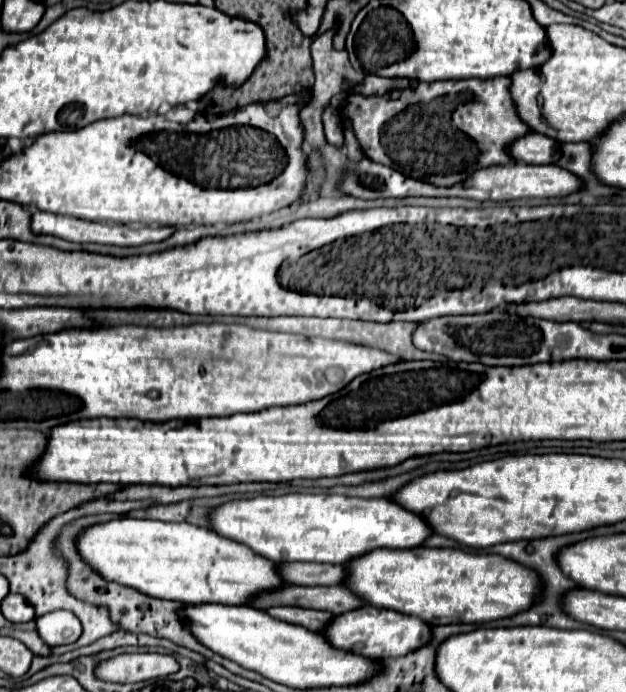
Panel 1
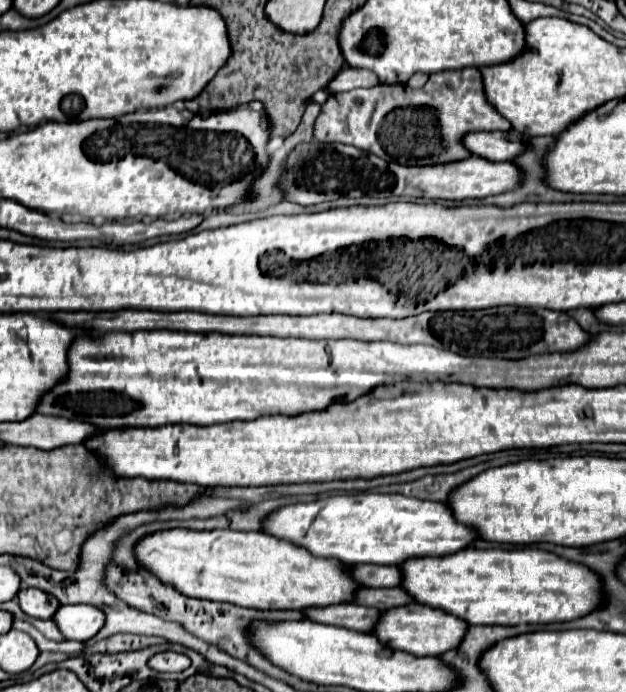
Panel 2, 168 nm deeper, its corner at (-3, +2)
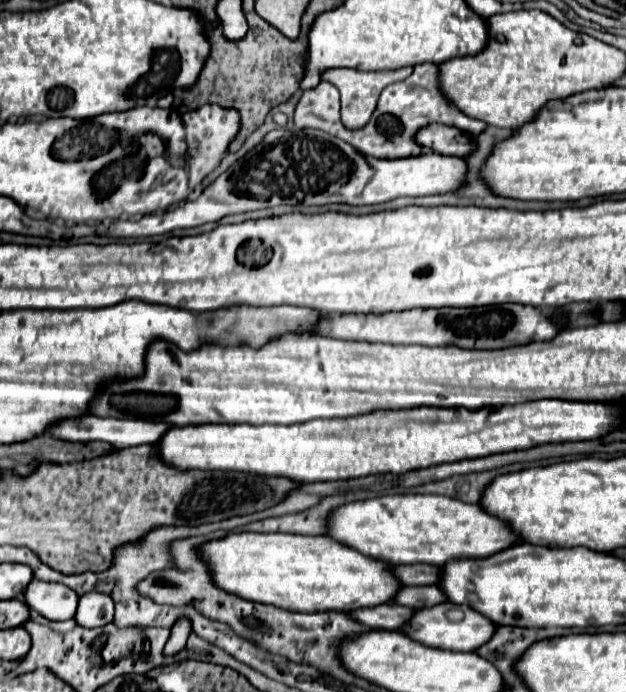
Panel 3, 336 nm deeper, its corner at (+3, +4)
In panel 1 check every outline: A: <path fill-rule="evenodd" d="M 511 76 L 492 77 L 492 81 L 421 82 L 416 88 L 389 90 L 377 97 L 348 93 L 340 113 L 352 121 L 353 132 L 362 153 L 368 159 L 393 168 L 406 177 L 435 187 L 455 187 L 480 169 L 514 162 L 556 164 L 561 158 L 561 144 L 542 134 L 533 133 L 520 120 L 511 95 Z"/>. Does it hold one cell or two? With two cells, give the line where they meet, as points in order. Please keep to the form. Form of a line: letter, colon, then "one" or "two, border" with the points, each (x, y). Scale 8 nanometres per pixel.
A: two, border (530, 132), (528, 131), (523, 136), (520, 136), (507, 149), (515, 161)

